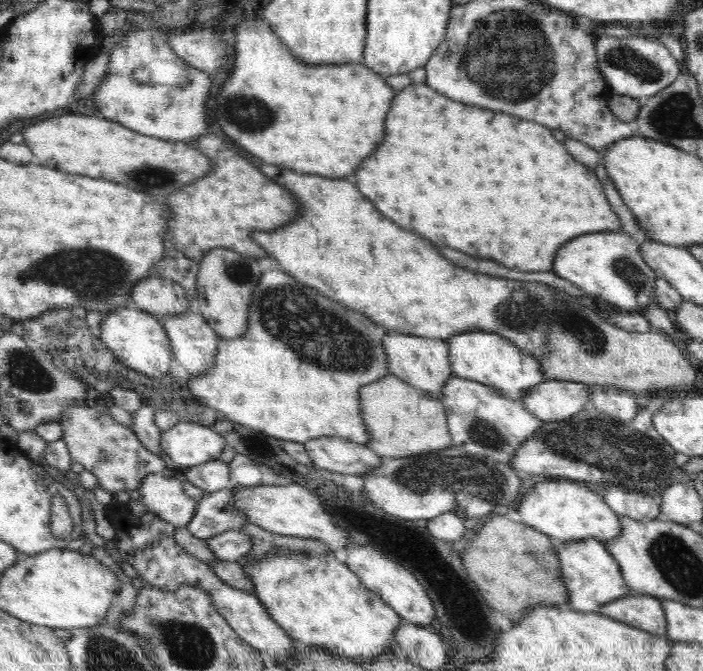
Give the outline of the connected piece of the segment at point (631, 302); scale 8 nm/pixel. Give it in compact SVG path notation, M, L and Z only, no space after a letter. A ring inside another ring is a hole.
M622 230L586 234L578 240L570 240L570 244L564 244L558 250L552 270L593 298L602 298L626 312L640 313L656 298L657 278L640 253L640 244Z

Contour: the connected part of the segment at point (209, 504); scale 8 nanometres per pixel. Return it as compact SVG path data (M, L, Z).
M228 488L205 494L186 528L195 538L206 541L248 523L248 517L234 507L234 489Z

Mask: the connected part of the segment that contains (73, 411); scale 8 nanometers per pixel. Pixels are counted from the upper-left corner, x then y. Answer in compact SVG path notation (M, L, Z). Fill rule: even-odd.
M91 403L70 406L61 416L60 423L64 431L61 439L67 444L71 458L94 473L101 487L114 495L137 490L146 476L162 473L164 468L170 466L166 458L152 454L130 427L118 423L108 414L98 412Z

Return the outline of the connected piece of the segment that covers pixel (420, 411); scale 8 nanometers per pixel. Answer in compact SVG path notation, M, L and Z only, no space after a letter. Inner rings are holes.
M386 375L360 388L360 405L366 431L372 440L366 446L381 457L404 458L427 451L448 449L453 440L448 428L447 410L440 399L430 398L427 392L410 386L401 378Z

